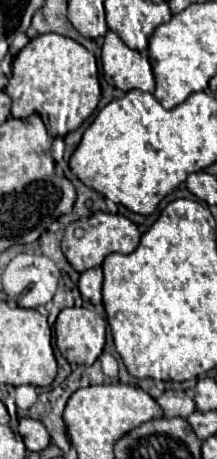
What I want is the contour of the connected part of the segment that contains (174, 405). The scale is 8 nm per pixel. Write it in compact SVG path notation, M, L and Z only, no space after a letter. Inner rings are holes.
M166 390L156 402L164 410L166 418L174 418L174 416L188 418L196 410L194 400L190 396L186 396L184 392L178 392L178 390Z

